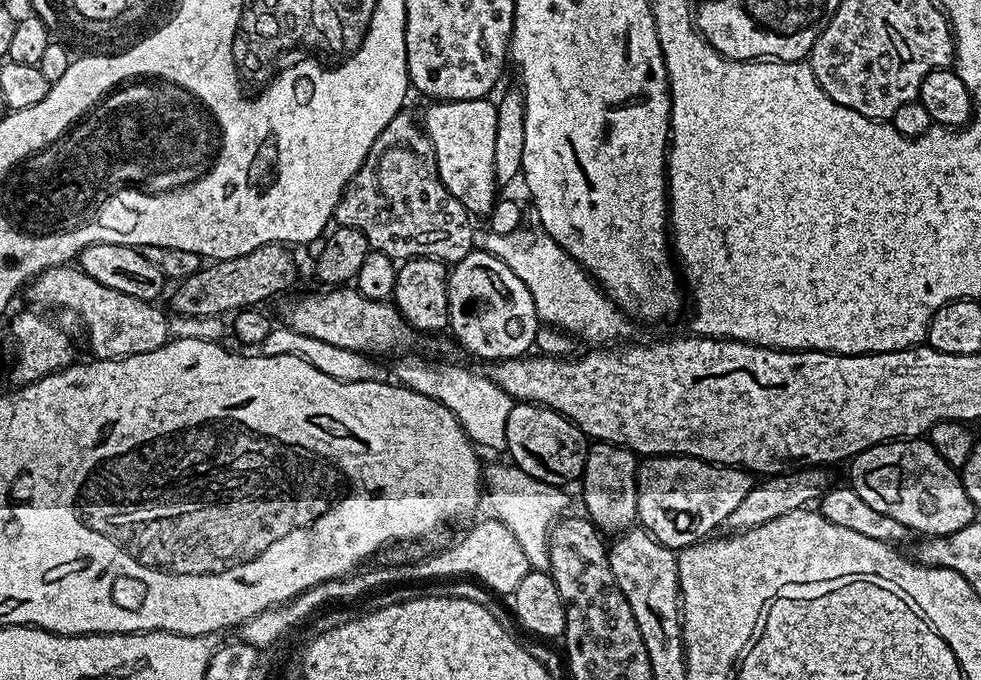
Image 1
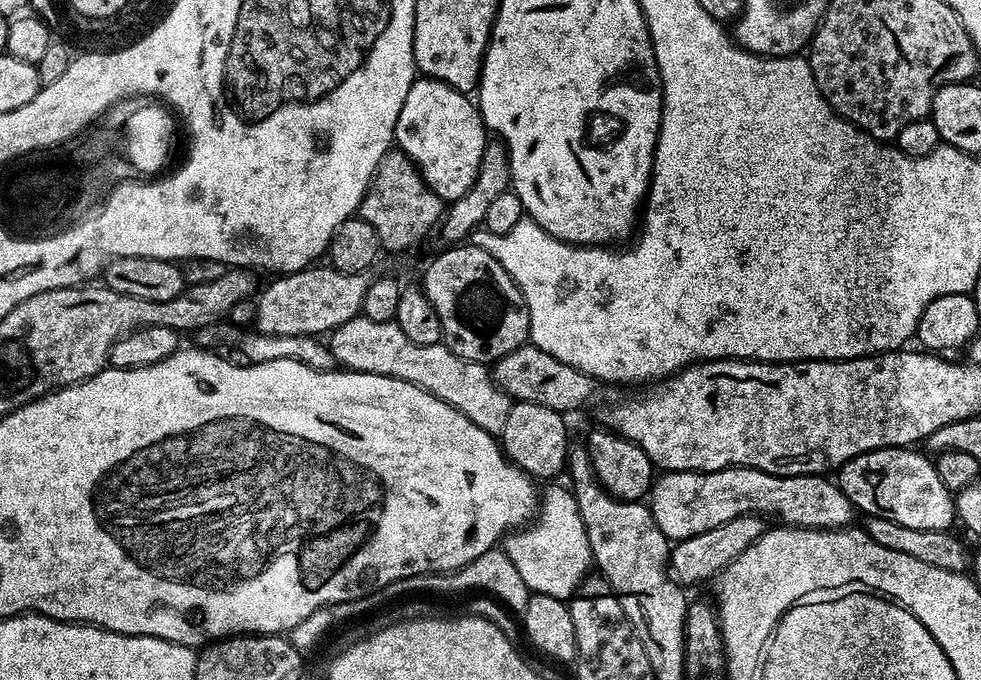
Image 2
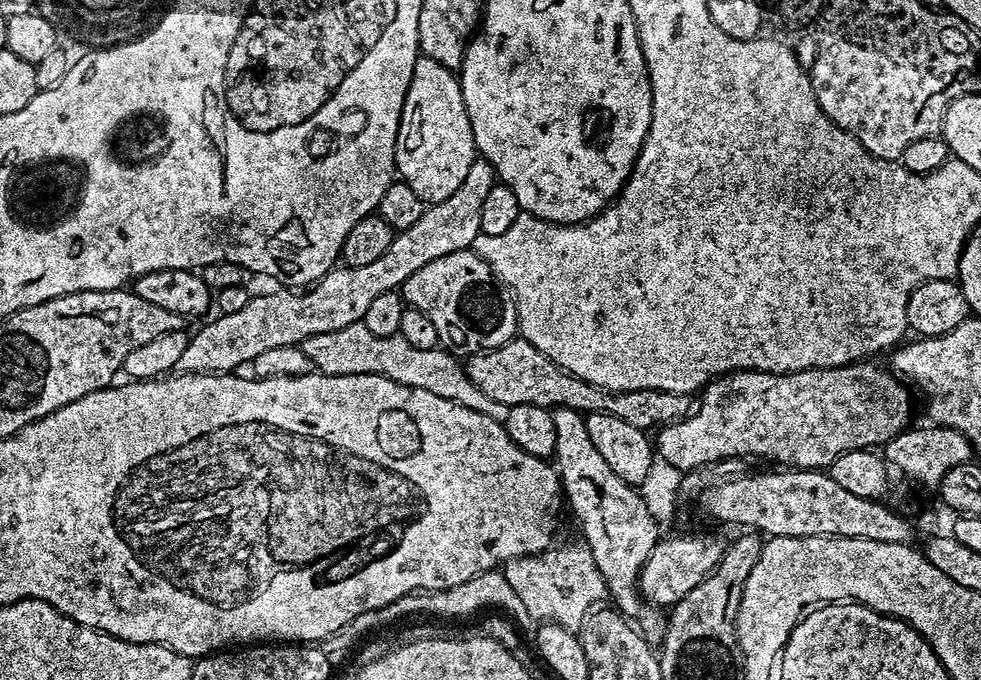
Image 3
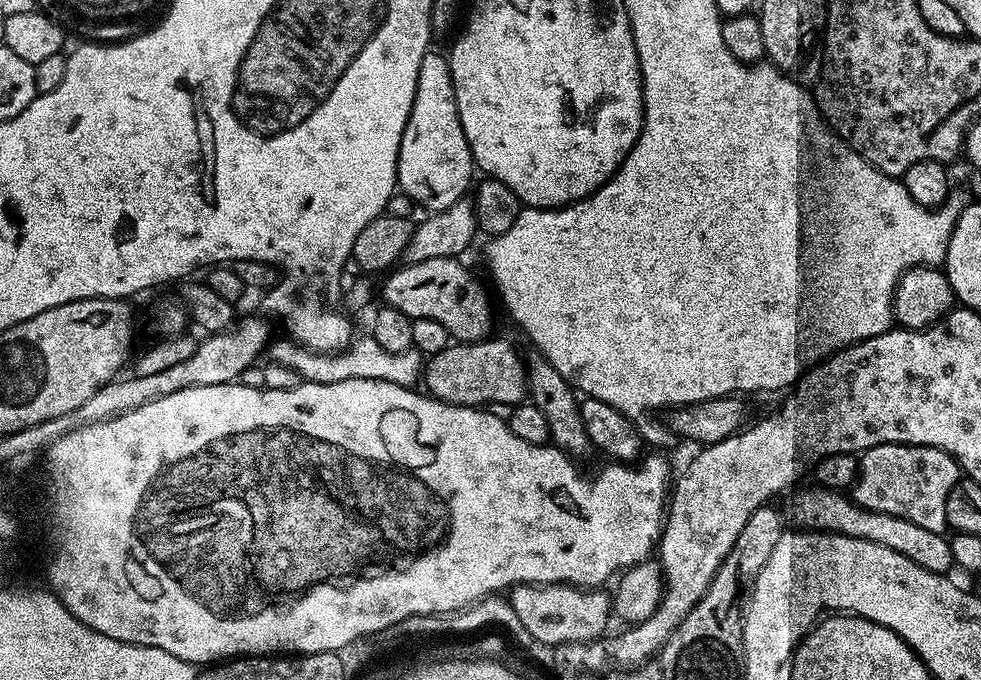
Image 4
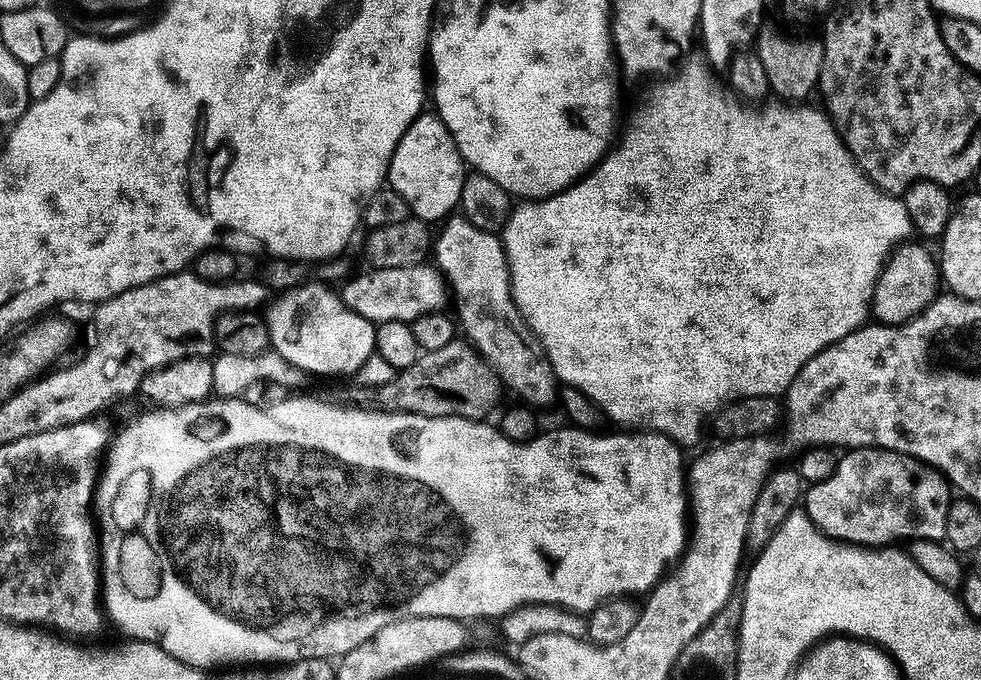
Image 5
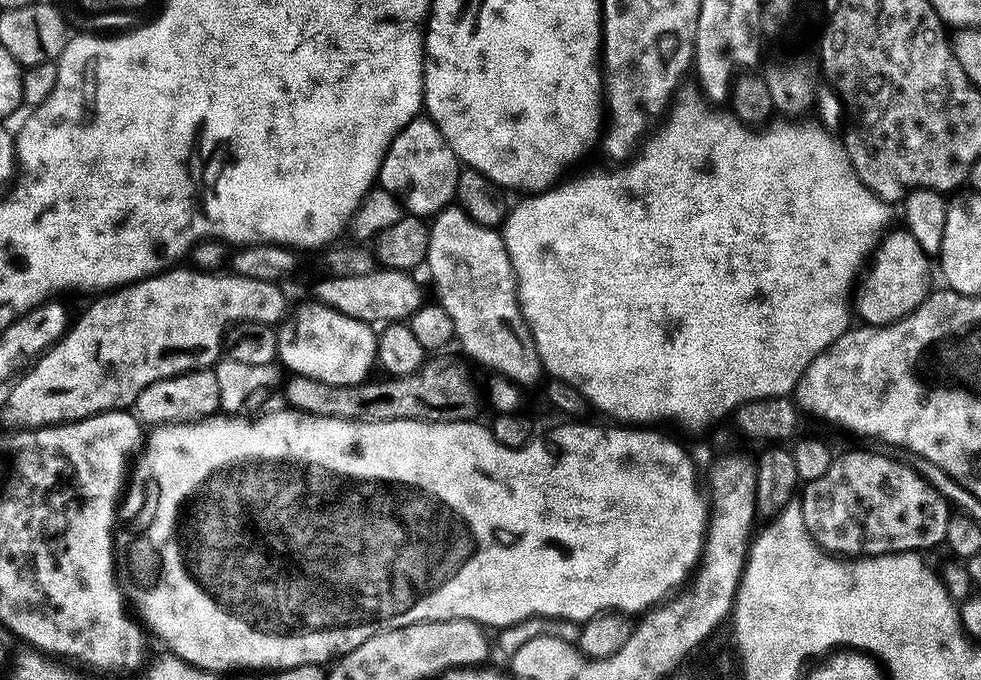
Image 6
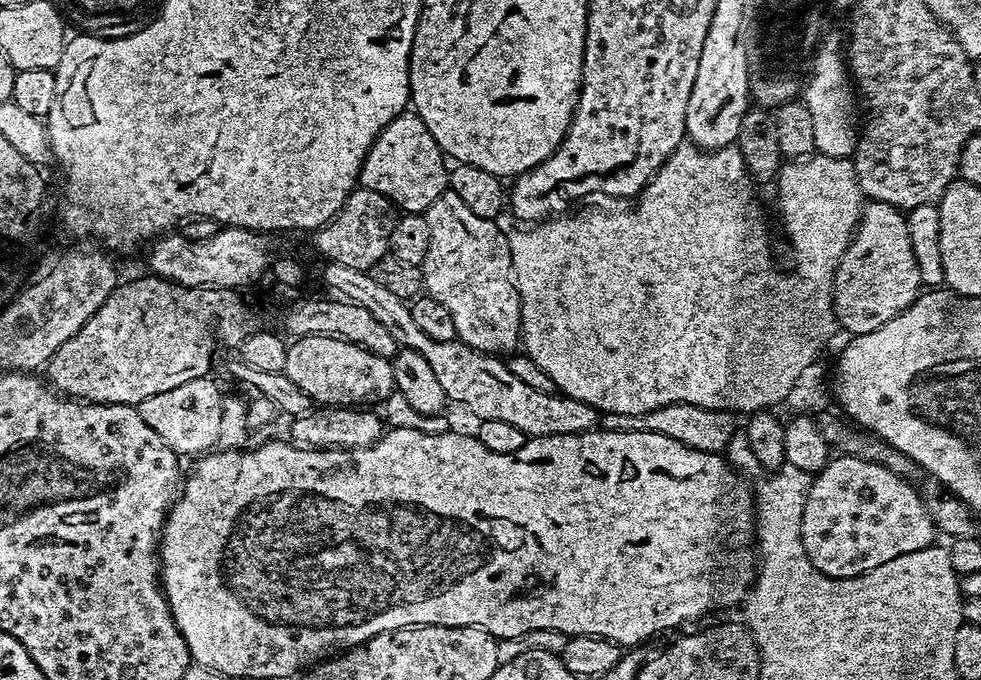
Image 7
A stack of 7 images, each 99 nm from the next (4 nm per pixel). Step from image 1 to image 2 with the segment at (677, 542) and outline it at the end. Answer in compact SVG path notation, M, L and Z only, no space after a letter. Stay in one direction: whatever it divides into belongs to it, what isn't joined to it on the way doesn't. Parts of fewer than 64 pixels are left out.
M723 468L713 472L665 472L655 477L650 491L650 507L654 522L658 522L658 530L662 530L662 534L666 534L672 542L685 540L706 530L714 530L714 526L722 526L722 522L730 522L730 518L749 514L777 516L780 519L777 521L784 526L847 529L854 515L852 503L850 498L846 498L846 494L842 494L839 483L832 481L831 484L828 479L824 474L775 476L757 468Z

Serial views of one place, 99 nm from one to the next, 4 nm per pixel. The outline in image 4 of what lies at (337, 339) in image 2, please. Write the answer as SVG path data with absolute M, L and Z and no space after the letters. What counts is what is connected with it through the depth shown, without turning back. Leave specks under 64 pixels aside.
M364 334L361 340L360 337L353 339L344 351L334 353L315 352L287 338L273 339L266 349L266 356L276 363L264 366L265 388L270 389L296 388L302 381L310 384L333 384L354 378L385 380L403 388L412 388L415 380L417 383L422 376L422 357L419 352L409 350L402 354L390 354L382 350L382 346L378 346L378 342L374 342L370 334Z

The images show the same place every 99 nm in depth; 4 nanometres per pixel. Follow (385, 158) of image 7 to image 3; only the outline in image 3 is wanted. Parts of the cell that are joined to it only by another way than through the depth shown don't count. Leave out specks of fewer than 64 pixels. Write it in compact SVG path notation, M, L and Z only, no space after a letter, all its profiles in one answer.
M417 56L396 135L399 179L410 186L425 205L437 204L450 198L450 194L462 186L466 173L477 159L474 130L470 130L470 114L466 114L457 73L434 62L434 58Z

